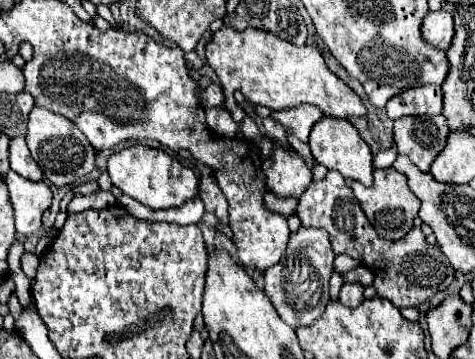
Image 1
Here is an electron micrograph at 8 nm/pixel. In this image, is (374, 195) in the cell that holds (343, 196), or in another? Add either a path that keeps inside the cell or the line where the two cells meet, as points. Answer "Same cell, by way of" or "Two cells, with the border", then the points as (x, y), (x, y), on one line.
Two cells, with the border (351, 188), (367, 220), (369, 220), (375, 232), (377, 232), (379, 238), (397, 241), (406, 237), (414, 228)

